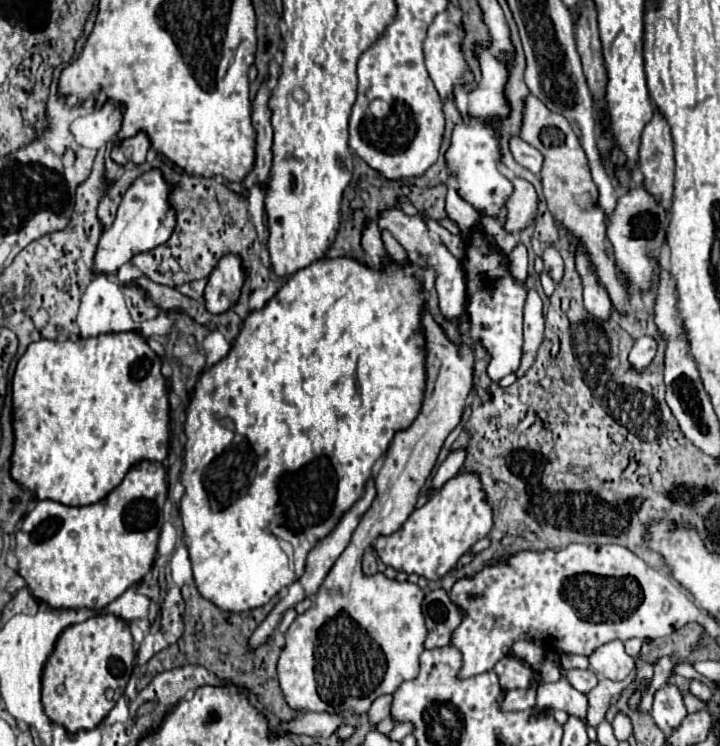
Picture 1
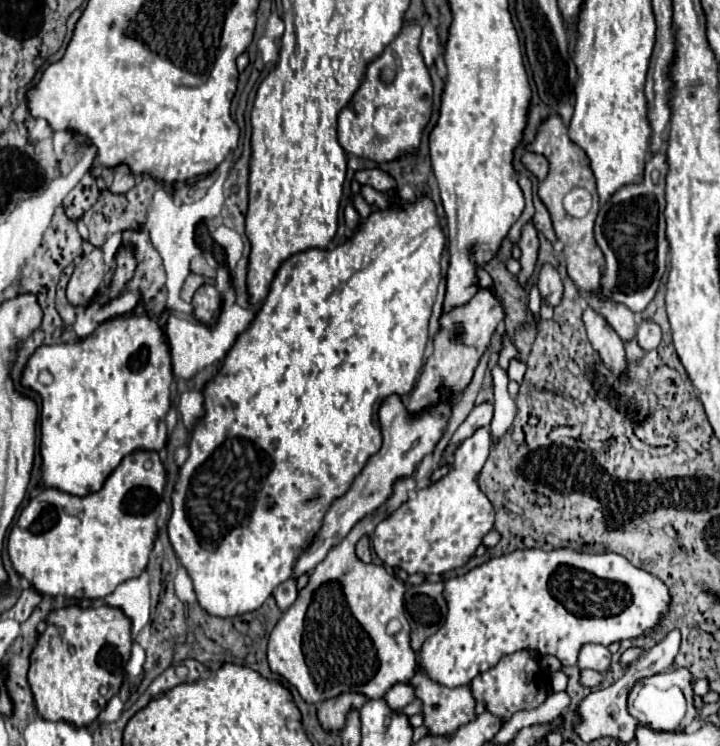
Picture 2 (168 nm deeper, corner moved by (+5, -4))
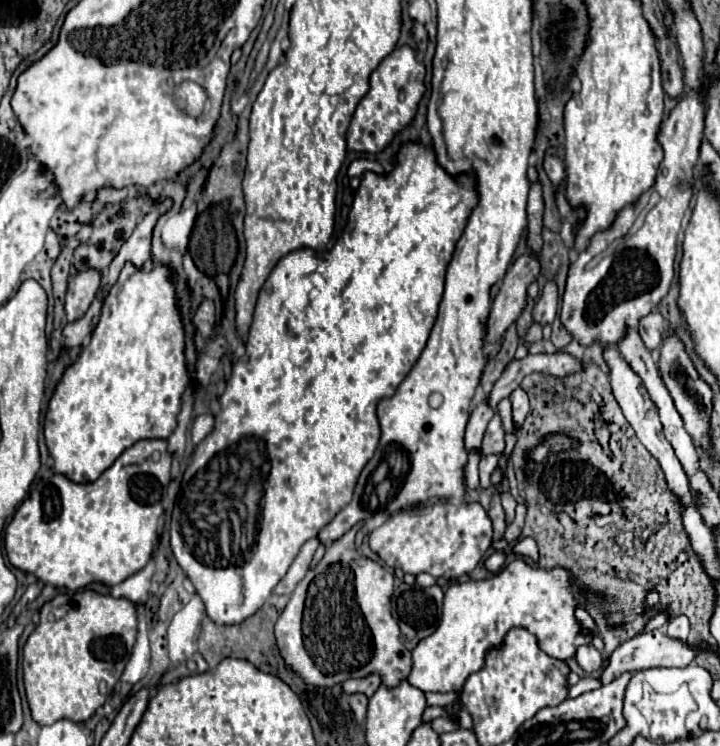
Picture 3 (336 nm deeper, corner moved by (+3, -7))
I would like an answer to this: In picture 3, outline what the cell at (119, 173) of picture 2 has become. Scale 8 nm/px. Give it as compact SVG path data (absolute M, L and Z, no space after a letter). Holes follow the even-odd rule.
M105 188L97 192L97 200L103 204L113 204L113 202L121 202L127 198L127 188L123 190L115 190L115 188Z

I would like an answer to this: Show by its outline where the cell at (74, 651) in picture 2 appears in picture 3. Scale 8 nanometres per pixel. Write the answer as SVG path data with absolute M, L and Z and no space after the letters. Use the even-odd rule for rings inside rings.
M95 590L59 592L41 608L41 620L23 648L25 694L33 720L49 726L61 718L89 720L113 692L137 636L135 604Z

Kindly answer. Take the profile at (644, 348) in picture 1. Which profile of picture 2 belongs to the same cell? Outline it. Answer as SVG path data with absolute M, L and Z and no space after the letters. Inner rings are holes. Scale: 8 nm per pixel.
M641 321L635 339L643 351L651 351L661 343L661 329L653 321Z

